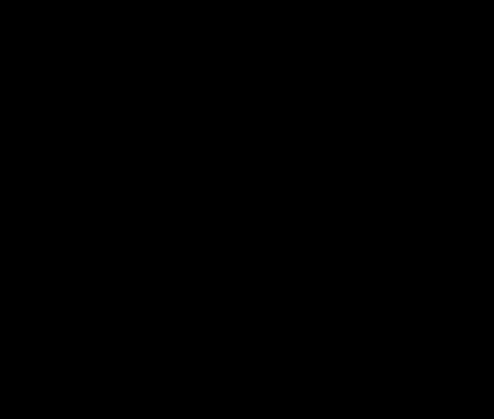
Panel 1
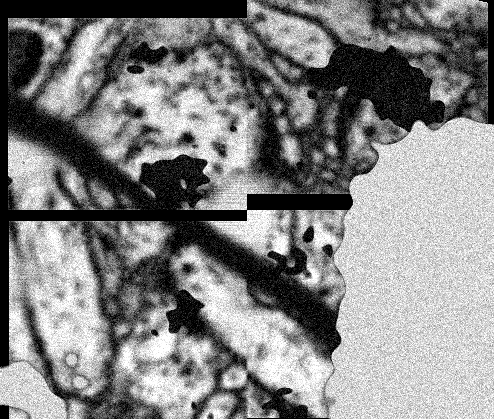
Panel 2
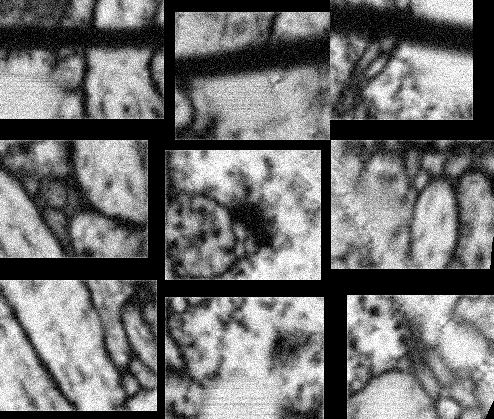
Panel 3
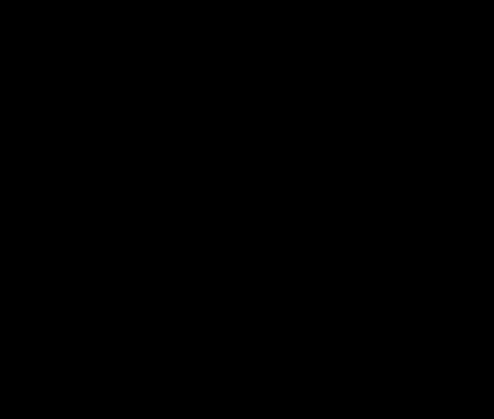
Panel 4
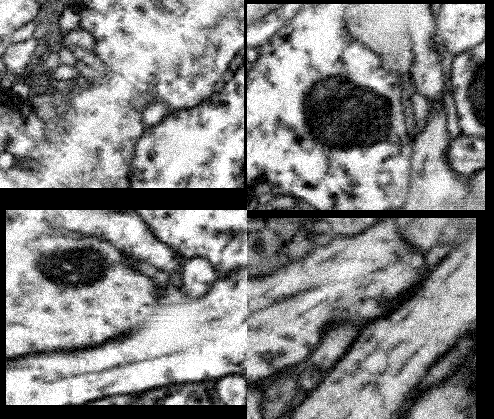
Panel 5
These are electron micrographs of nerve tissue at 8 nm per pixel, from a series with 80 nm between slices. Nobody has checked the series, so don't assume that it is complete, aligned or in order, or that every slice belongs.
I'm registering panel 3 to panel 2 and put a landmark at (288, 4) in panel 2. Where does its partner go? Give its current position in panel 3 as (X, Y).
(458, 307)

